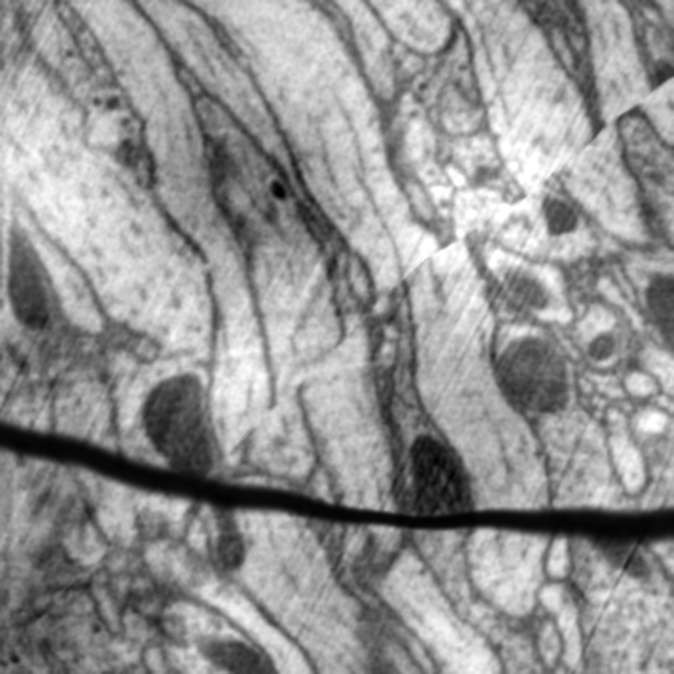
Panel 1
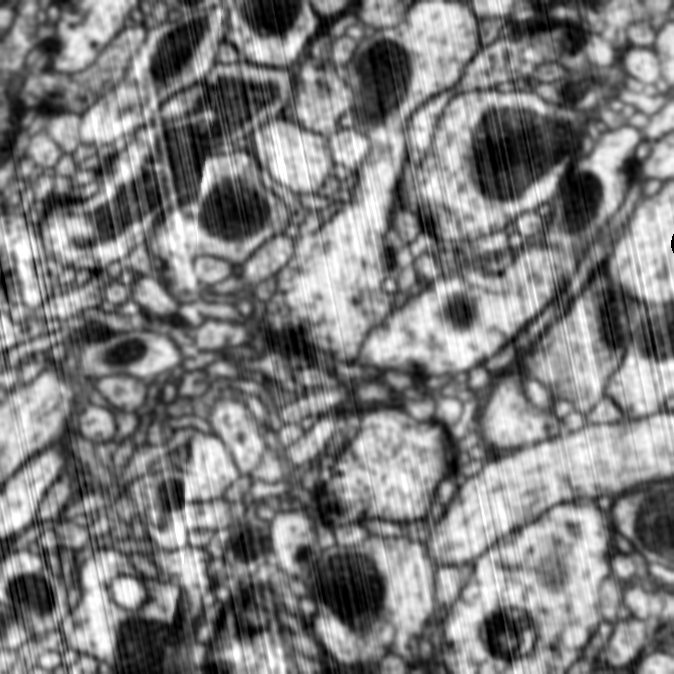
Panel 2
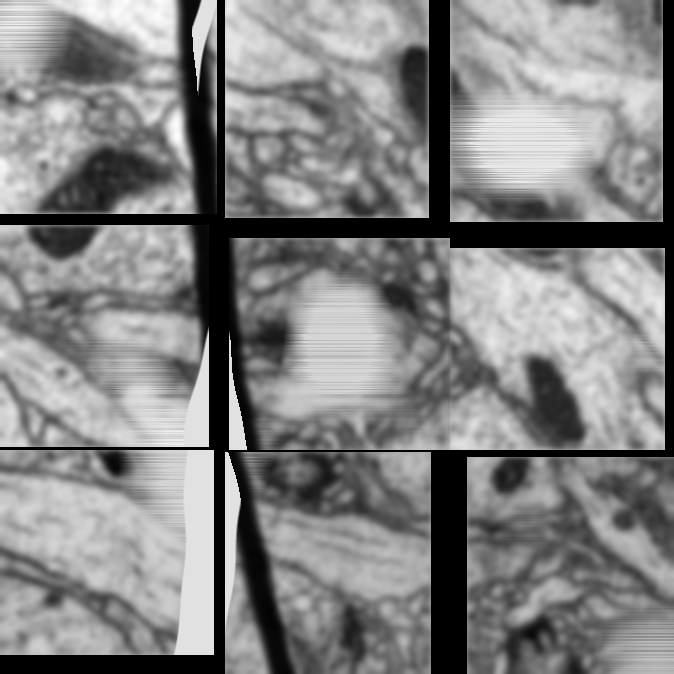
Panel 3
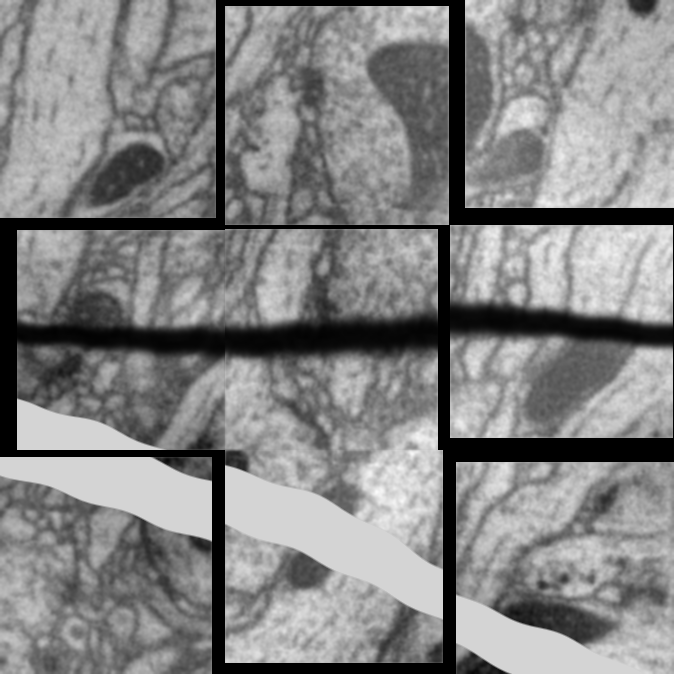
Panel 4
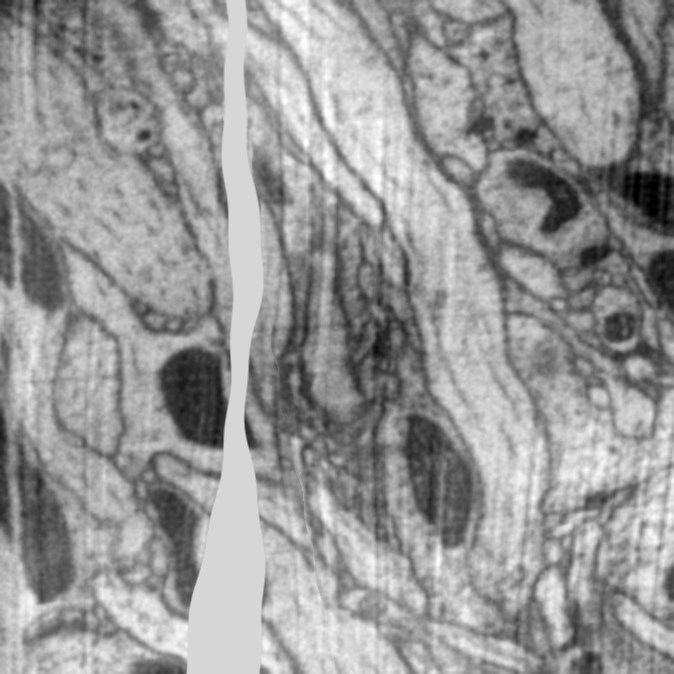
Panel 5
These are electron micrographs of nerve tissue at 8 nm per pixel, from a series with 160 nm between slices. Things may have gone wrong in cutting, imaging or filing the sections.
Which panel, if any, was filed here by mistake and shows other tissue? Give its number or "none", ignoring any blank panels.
2

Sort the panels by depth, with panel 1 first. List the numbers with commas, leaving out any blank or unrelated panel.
1, 5, 4, 3

